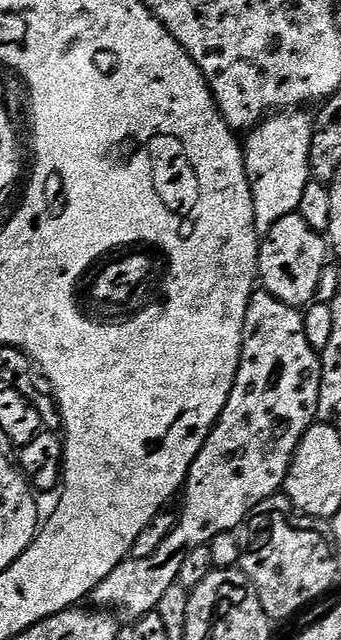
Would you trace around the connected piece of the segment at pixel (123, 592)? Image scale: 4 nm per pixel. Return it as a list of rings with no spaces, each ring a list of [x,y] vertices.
[[[256,290],[245,314],[243,353],[235,385],[229,394],[229,402],[225,402],[225,410],[215,423],[215,429],[191,463],[187,483],[181,492],[183,513],[178,513],[174,530],[169,538],[165,538],[165,542],[161,542],[161,546],[157,546],[152,556],[140,560],[124,560],[115,567],[113,574],[109,574],[109,578],[105,578],[95,587],[93,601],[95,600],[96,609],[124,612],[130,618],[156,611],[160,607],[158,604],[166,598],[167,591],[176,587],[181,566],[189,555],[189,550],[210,545],[211,540],[222,532],[235,532],[238,524],[243,519],[244,523],[257,505],[282,489],[297,446],[303,435],[311,429],[311,425],[316,423],[319,415],[322,373],[320,353],[313,346],[309,346],[309,338],[305,338],[303,312],[298,308],[290,308],[288,304],[282,304],[266,290]]]

